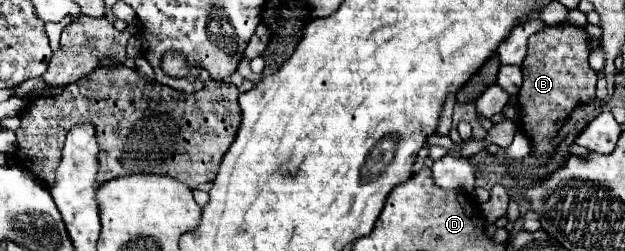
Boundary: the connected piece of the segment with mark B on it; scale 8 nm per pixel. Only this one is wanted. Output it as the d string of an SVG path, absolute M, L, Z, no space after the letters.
M571 24L547 26L529 40L527 58L521 64L523 86L519 90L517 104L521 110L519 126L539 152L551 148L551 140L557 136L559 122L567 120L577 106L595 100L597 74L589 68L589 50L589 38L585 36L585 30Z

